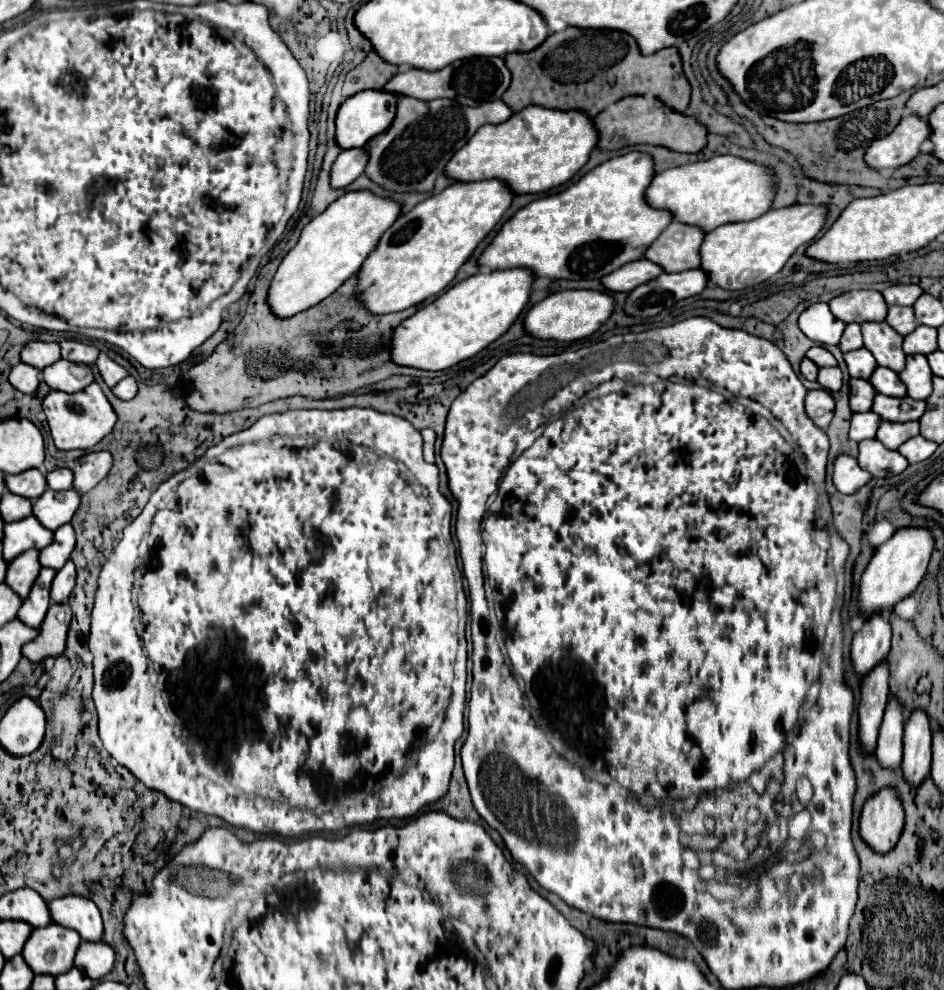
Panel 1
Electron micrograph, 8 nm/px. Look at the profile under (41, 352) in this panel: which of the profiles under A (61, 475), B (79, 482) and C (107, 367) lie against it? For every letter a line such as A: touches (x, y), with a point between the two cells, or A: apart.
A: apart
B: apart
C: apart

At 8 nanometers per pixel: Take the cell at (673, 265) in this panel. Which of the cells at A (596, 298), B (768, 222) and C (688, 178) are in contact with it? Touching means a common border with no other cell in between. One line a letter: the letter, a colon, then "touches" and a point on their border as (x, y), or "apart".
A: apart
B: touches (699, 250)
C: touches (690, 225)

